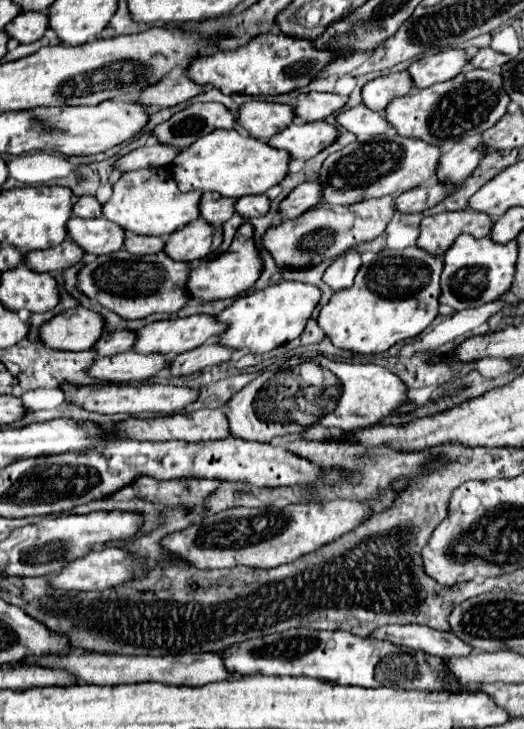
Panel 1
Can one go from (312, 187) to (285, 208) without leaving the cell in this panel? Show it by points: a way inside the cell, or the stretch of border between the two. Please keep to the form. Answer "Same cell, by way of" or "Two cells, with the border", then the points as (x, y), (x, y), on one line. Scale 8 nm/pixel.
Same cell, by way of (286, 206)

